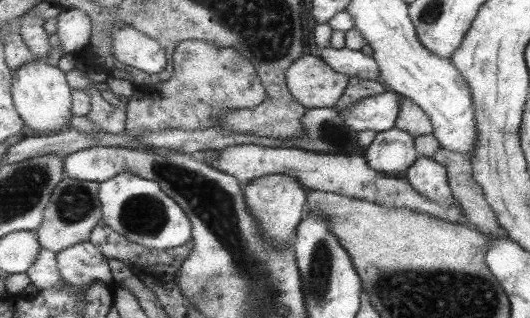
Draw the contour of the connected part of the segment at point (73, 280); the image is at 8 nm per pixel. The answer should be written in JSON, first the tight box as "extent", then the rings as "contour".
{"extent":[58,240,116,288],"contour":[[[91,240],[58,253],[58,268],[68,284],[91,285],[106,283],[116,288],[109,259]]]}

